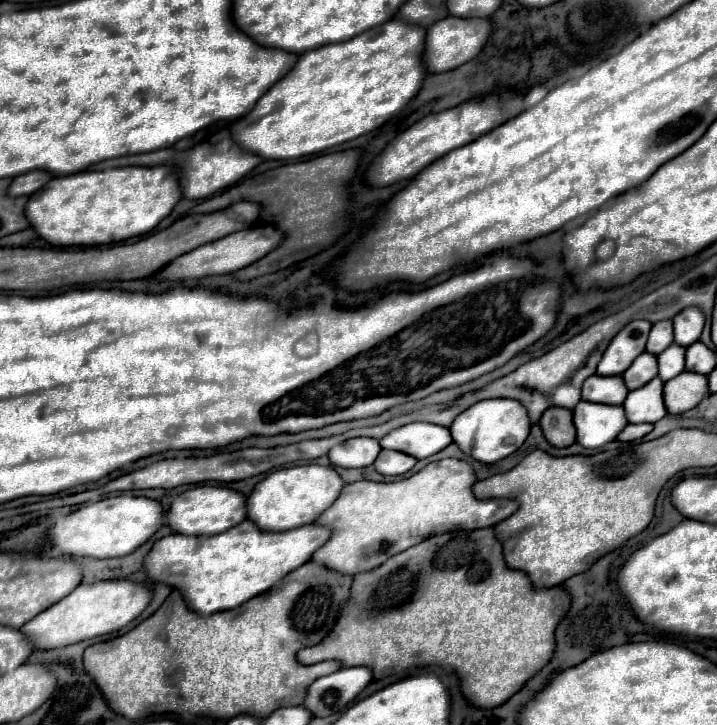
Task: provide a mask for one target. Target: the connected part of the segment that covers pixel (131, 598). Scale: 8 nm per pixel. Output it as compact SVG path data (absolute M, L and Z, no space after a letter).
M106 579L96 583L80 583L68 597L48 607L44 613L28 621L20 631L28 635L36 649L66 647L90 637L106 635L122 629L136 619L152 601L152 589L128 579Z

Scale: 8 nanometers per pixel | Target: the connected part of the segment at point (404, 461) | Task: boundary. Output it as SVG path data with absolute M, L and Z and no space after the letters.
M380 451L374 467L378 473L382 475L402 475L406 471L410 471L414 467L416 459L412 455L406 455L406 453L400 453L400 451Z

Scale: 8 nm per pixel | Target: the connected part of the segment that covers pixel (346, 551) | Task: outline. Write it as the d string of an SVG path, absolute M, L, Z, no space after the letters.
M462 459L430 463L402 481L350 483L340 493L340 499L336 499L336 503L316 521L318 525L332 529L332 539L316 551L312 561L324 563L340 573L356 575L382 565L388 557L402 553L436 533L492 527L518 511L518 501L514 499L478 499L472 491L474 483L474 467Z

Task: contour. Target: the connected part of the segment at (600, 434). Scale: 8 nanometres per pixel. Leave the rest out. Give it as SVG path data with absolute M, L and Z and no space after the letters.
M580 401L572 413L576 425L576 443L588 449L596 449L610 441L616 441L616 437L628 425L622 405Z

